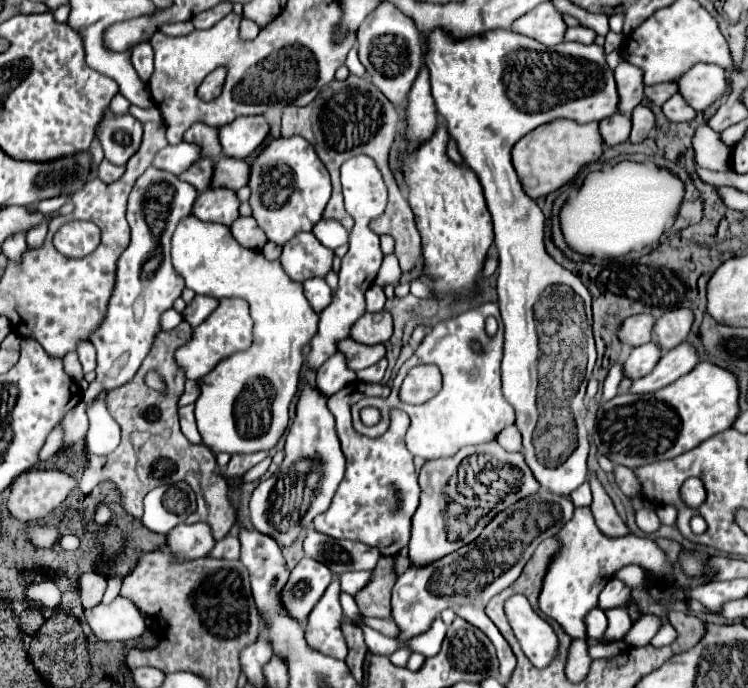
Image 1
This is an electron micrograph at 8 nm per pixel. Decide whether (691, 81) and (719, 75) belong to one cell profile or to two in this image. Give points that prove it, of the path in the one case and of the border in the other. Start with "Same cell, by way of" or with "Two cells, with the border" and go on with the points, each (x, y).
Same cell, by way of (692, 82)

